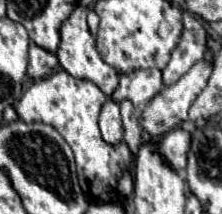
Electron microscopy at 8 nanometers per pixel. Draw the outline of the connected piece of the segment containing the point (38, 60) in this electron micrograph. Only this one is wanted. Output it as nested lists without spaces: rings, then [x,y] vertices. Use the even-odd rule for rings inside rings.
[[[35,43],[29,45],[29,67],[27,67],[27,75],[31,79],[41,79],[45,75],[49,75],[51,71],[55,71],[59,67],[59,61],[55,57],[55,53],[49,53],[41,47],[37,47]]]

